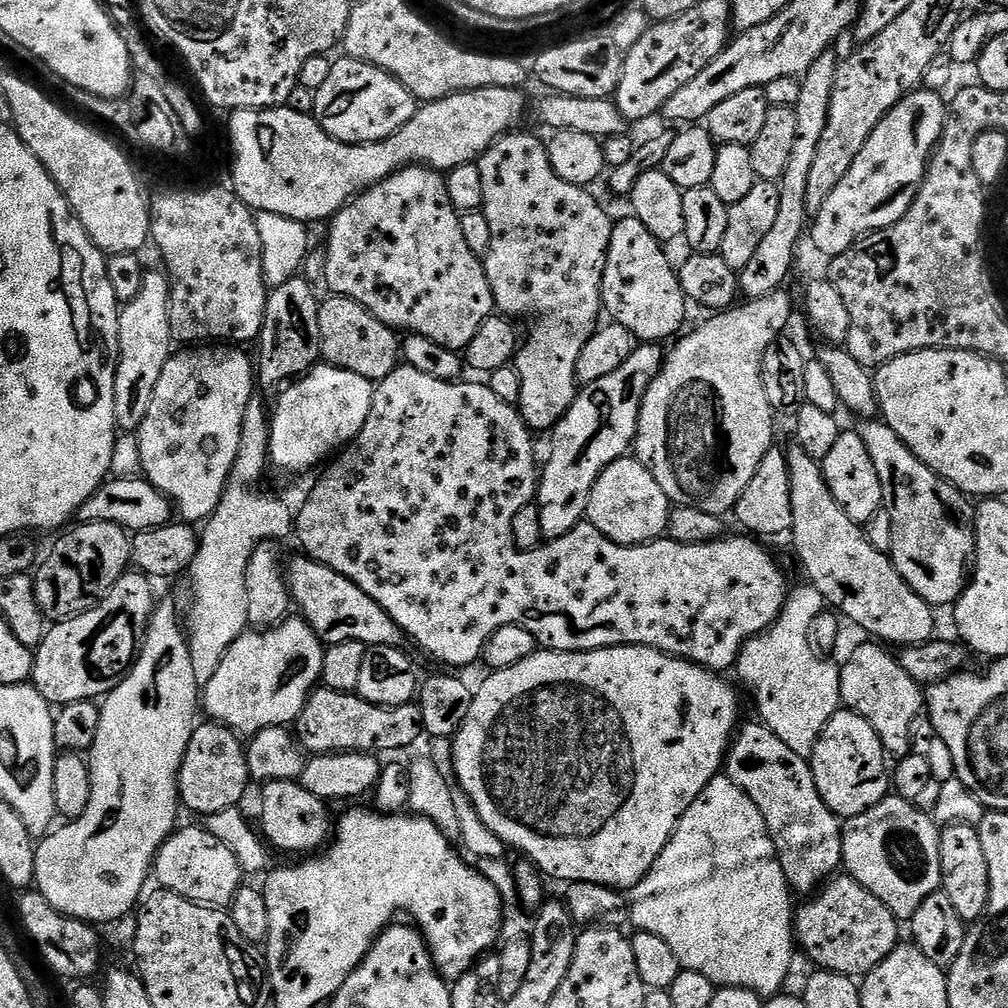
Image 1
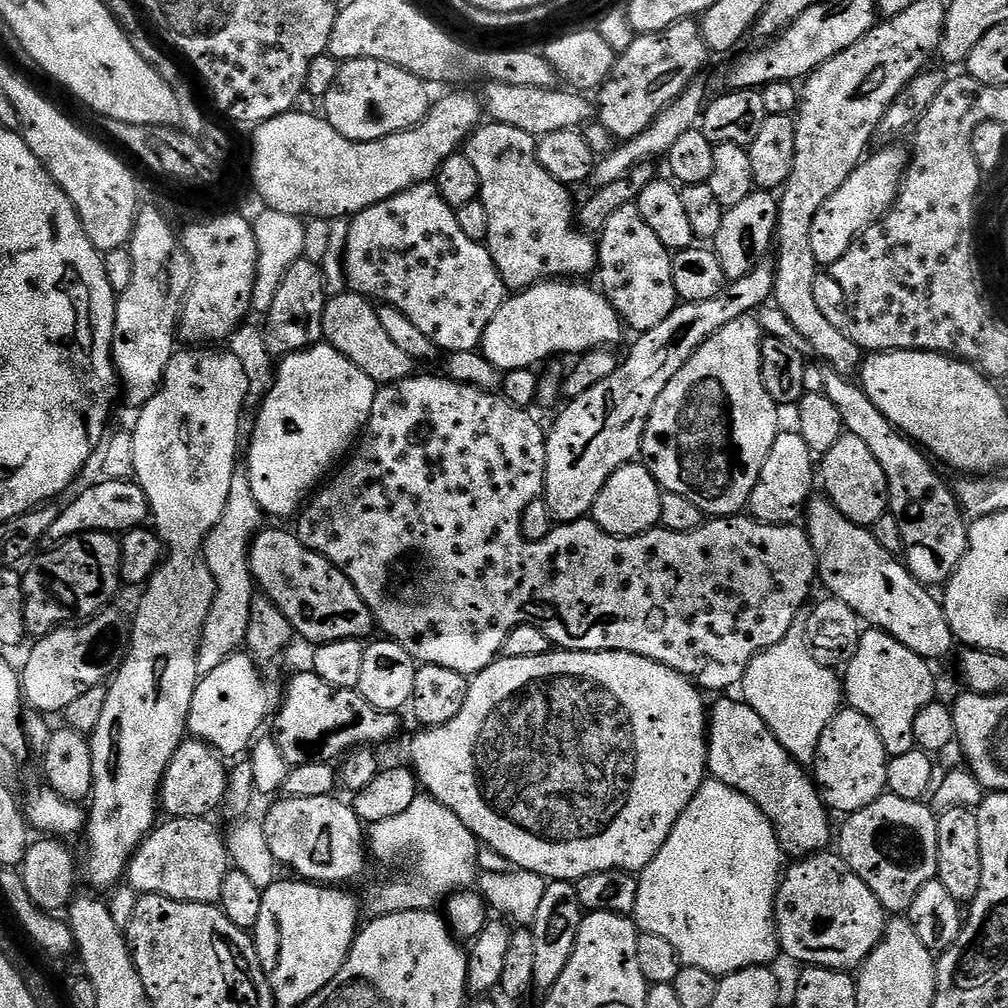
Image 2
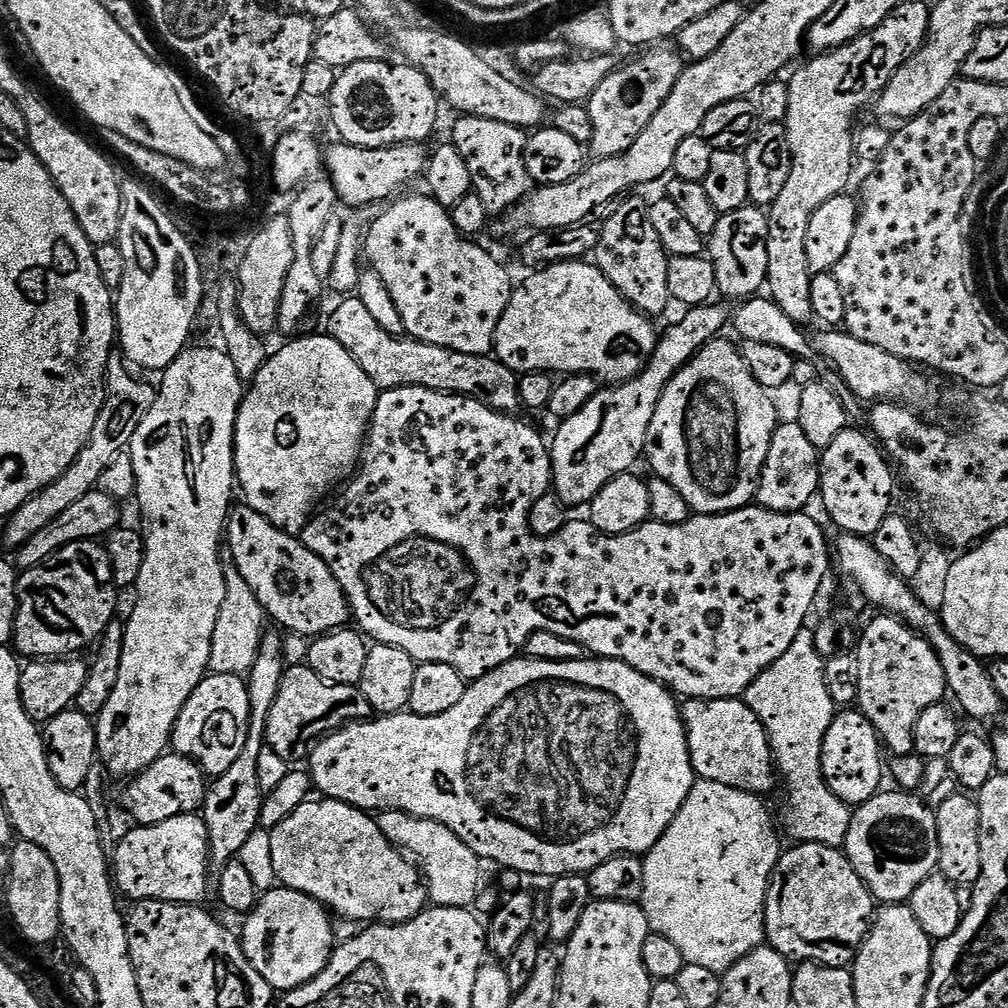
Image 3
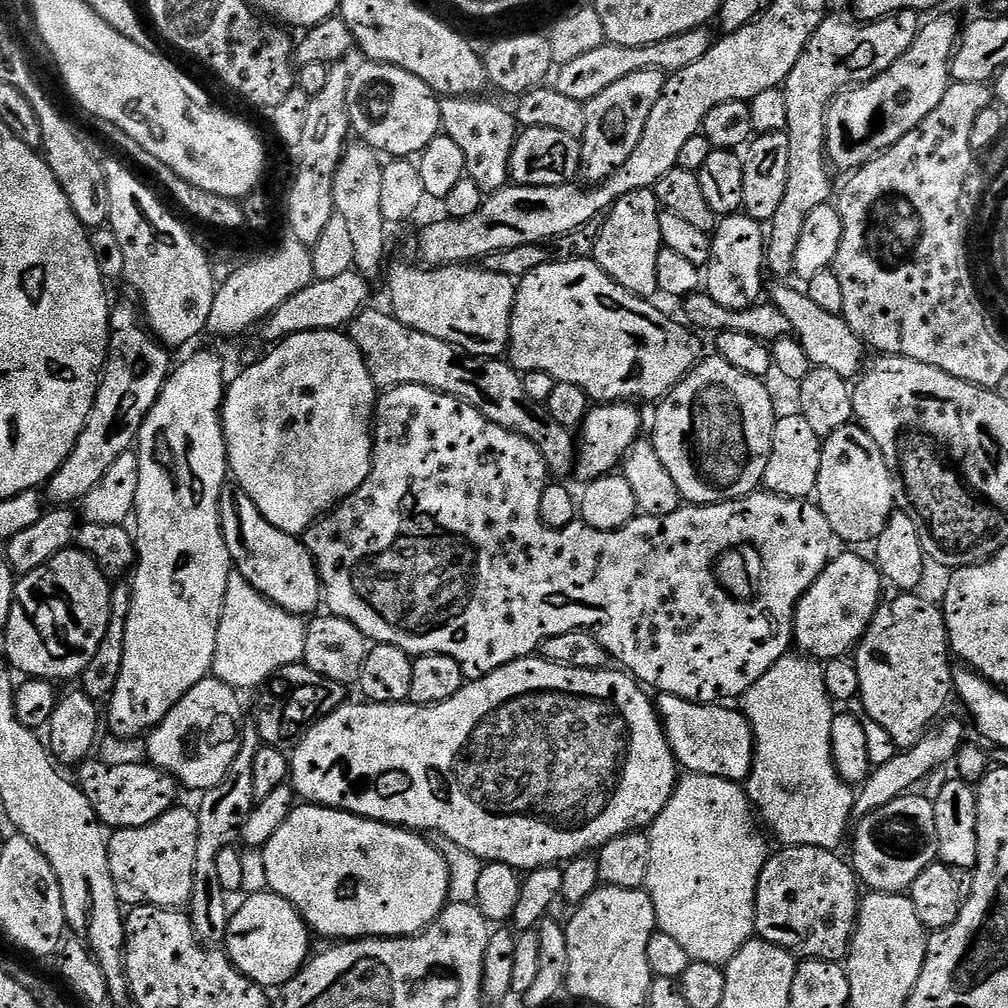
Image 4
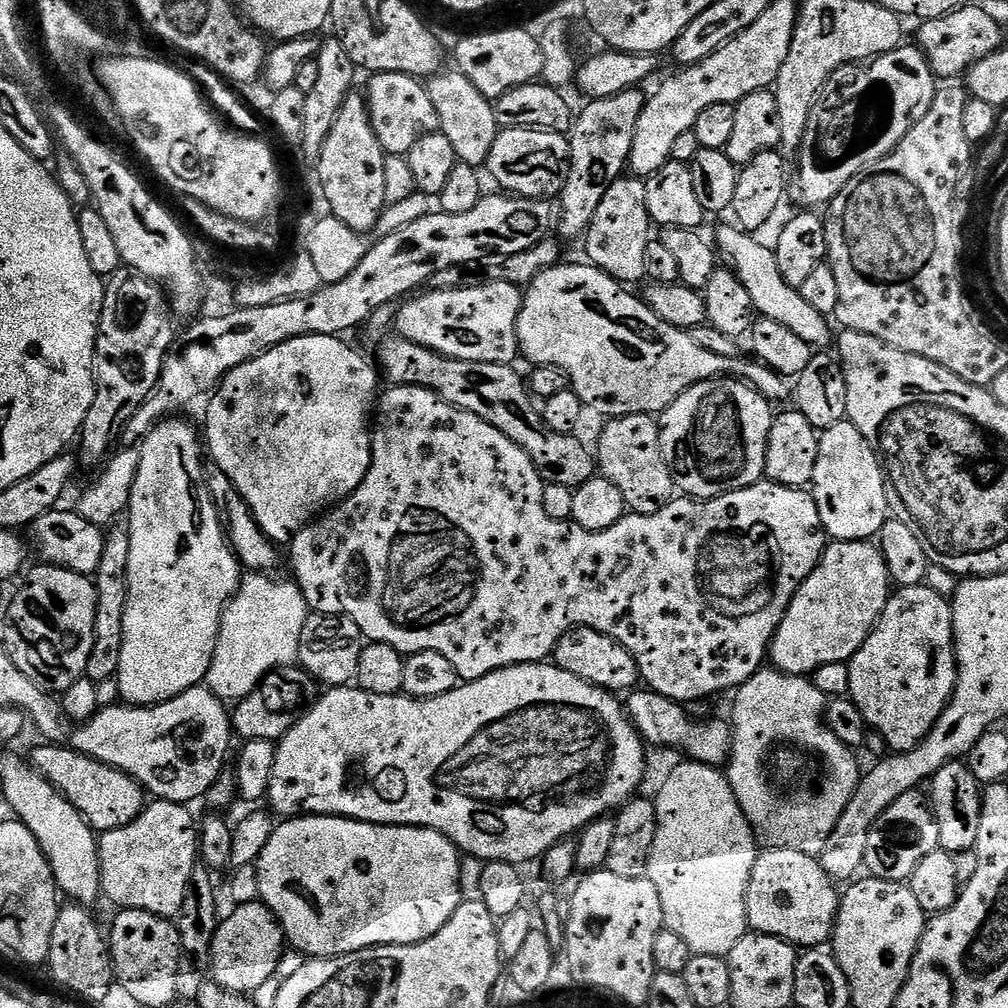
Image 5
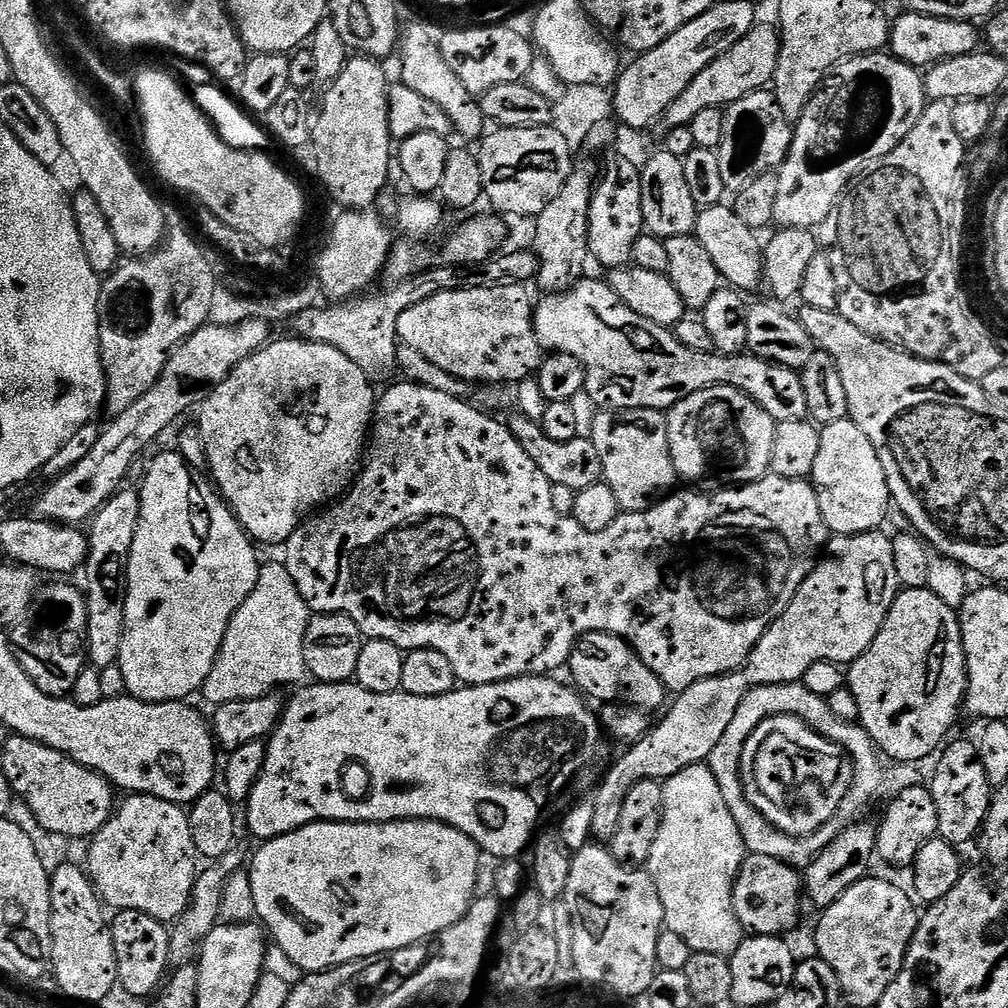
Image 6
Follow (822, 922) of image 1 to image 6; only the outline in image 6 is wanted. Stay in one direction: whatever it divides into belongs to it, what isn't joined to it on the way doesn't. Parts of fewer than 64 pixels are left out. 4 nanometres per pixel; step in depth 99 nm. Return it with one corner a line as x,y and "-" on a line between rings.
745,855
732,887
734,914
745,933
783,937
800,920
800,900
802,904
802,876
797,869
778,862
778,858

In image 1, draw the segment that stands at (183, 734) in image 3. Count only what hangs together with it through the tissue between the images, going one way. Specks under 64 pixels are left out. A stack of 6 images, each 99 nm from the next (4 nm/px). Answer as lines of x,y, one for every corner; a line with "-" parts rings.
289,618
264,631
245,630
218,662
214,678
203,685
203,711
241,738
250,738
263,728
295,725
320,680
324,650
303,618

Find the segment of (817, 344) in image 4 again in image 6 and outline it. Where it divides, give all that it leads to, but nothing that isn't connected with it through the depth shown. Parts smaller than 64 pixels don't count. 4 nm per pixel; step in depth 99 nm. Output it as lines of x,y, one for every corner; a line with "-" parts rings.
719,203
703,209
697,215
694,235
698,242
702,242
706,254
710,254
714,266
718,266
721,281
745,294
751,294
756,287
761,287
764,278
762,240
756,237
759,235
753,228
738,218
735,207
724,207
723,203

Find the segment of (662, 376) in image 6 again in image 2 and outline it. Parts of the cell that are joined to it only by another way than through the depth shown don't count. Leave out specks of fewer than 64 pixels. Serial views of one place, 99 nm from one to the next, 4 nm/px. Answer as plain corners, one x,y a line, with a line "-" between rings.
553,278
541,280
538,284
532,284
529,288
521,288
513,291
498,306
498,314
490,318
490,326
480,339
479,351
487,358
500,373
510,370
522,370
523,368
536,368
543,360
551,356
572,356
583,354
592,348
608,348
616,346
626,333
625,325
620,315
610,306
599,287
588,285
588,282
577,282
572,278

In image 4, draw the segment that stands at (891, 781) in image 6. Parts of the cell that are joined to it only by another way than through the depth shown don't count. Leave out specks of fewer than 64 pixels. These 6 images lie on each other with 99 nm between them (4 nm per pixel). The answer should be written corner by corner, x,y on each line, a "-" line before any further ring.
789,654
783,656
778,662
774,662
770,666
770,670
766,670
766,674
762,674
762,678
758,678
758,682
754,682
754,686
750,686
750,690
746,690
742,697
742,711
744,717
748,719
748,724
752,728
752,772
746,781
746,791
748,800
752,804
753,809
758,813
759,819
772,827
772,832
781,840
784,846
814,846
815,848
831,848
839,849
839,844
843,842
844,835
849,835
850,824
848,822
854,818
854,809
856,807
856,792
853,785
848,784
845,780
840,779
840,775
836,772
836,767
832,761
832,743
830,742
830,726
832,725
832,717
834,709
832,709
832,700
828,697
828,684
824,681
823,663
817,662
804,654

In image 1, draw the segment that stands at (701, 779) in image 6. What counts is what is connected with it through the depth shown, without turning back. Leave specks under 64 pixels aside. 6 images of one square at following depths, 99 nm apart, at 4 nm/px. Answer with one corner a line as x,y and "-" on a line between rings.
721,774
712,779
706,786
706,790
702,790
702,794
698,794
698,798
694,798
690,810
686,810
686,814
682,814
670,842
664,847
662,854
658,854
654,866
636,883
636,887
631,889
630,916
632,912
633,924
631,927
641,932
658,934
658,938
662,938
662,942
666,942
666,946
670,946
670,950
674,950
674,958
678,958
681,969
689,968
698,974
706,974
706,978
710,978
713,984
720,988
745,988
761,998
771,998
777,995
783,989
780,987
787,982
788,971
792,968
792,951
797,951
798,948
794,939
794,903
792,904
792,899
794,899
794,893
788,887
786,874
782,874
782,862
778,862
774,842
766,830
766,822
762,818
758,806
754,806
751,798
730,777

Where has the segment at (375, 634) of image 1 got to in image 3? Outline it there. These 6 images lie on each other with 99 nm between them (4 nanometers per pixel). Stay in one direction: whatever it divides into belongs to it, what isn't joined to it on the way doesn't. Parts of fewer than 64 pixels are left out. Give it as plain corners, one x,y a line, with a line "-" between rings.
237,506
229,511
226,544
230,546
233,567
245,578
265,613
305,638
349,625
352,615
348,599
326,562
293,533
275,527
252,507

